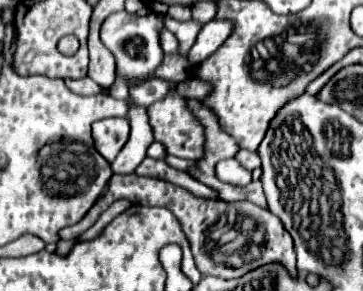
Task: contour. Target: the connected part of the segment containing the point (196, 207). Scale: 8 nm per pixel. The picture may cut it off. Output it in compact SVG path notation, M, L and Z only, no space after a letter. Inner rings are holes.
M114 174L110 178L110 184L108 184L108 192L100 198L100 202L96 202L96 206L92 206L92 210L88 210L88 214L74 226L70 228L64 228L60 230L60 238L62 240L74 240L78 238L84 230L88 230L96 220L98 216L116 200L120 198L130 198L132 202L136 204L142 204L142 206L164 206L168 210L172 210L176 214L176 218L180 220L180 224L216 224L220 219L220 214L224 212L224 208L228 206L226 202L222 200L208 200L208 198L198 198L198 196L192 196L188 190L182 190L180 186L172 184L172 182L166 182L166 180L160 180L160 178L144 178L144 176L138 176L138 174Z

